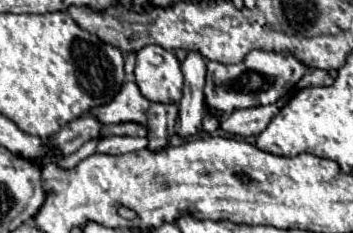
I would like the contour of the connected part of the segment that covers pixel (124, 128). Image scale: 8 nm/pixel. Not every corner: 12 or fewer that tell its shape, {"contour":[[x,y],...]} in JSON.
{"contour":[[135,121],[107,125],[103,135],[143,137],[147,127]]}

